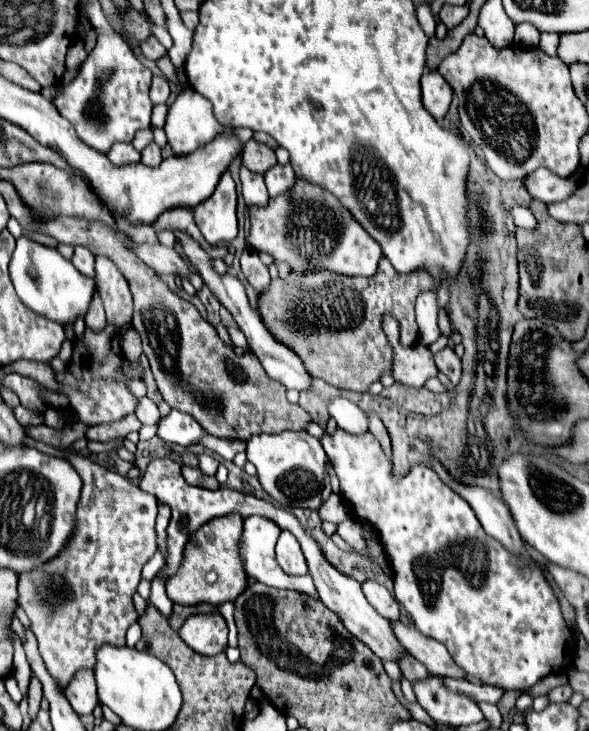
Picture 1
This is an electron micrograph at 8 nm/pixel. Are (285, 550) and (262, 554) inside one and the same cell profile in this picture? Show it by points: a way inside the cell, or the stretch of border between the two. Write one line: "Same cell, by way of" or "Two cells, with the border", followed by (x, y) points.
Two cells, with the border (281, 531), (277, 544), (274, 546), (275, 557), (277, 558), (280, 568), (282, 568), (282, 570), (289, 575), (301, 576), (309, 574)

